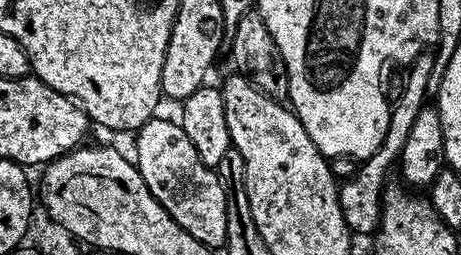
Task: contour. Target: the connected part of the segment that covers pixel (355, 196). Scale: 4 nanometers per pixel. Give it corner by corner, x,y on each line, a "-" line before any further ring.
432,49
424,50
409,64
405,90
401,94
399,106
394,105
389,113
387,134
384,136
383,144
380,145
377,152
358,165
352,178
344,179
338,187
340,207
343,208
344,219
347,220
350,231
356,235
357,233
372,235
381,221
381,197
389,180
387,176
392,166
394,169
396,162
400,159
412,121
415,120
417,112
425,105
427,88
432,76
434,79
437,70
431,60
433,53

